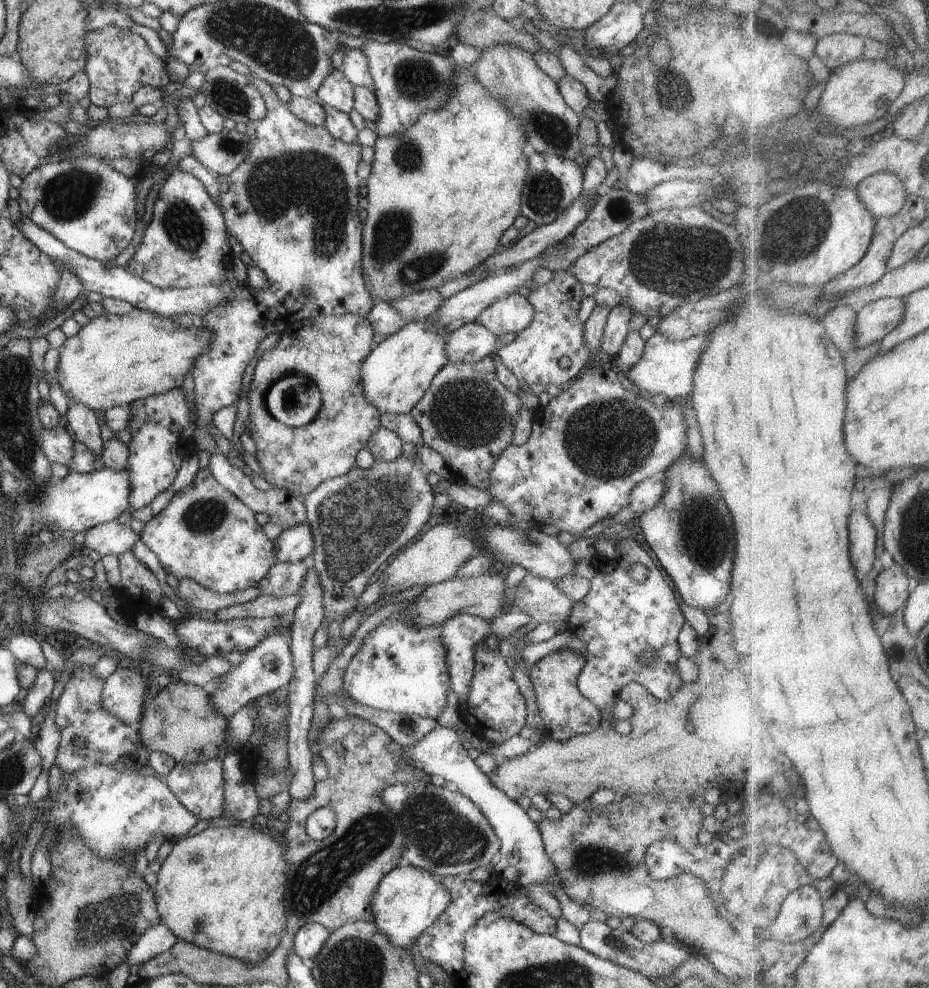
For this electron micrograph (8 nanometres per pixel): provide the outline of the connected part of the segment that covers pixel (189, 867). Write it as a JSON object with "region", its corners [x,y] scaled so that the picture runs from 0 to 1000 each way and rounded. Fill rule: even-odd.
{"region":[[[257,835],[224,838],[211,846],[186,852],[186,856],[174,872],[166,899],[173,934],[183,939],[192,952],[211,955],[268,976],[282,974],[302,953],[309,937],[306,895],[310,872],[306,870],[305,854],[284,844],[279,837],[267,839]]]}

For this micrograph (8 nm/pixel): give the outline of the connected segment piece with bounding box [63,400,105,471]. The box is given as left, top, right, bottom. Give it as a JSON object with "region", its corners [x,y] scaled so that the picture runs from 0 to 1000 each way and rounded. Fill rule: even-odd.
{"region":[[[75,405],[68,427],[81,446],[93,449],[95,455],[99,455],[103,460],[103,464],[105,464],[103,466],[103,477],[113,474],[109,466],[111,445],[105,419],[98,412],[90,411],[88,407]]]}

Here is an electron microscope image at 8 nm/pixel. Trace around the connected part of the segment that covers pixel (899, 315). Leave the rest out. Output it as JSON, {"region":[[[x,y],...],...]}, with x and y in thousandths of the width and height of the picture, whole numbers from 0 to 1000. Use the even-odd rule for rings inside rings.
{"region":[[[954,301],[933,308],[925,315],[922,352],[950,345],[975,320],[976,304],[972,301]]]}

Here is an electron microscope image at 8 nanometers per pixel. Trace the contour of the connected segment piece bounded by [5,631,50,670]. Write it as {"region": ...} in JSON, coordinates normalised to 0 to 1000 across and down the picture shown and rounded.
{"region":[[[11,639],[5,654],[20,671],[37,674],[40,678],[54,676],[44,658],[43,650],[34,644],[28,644],[20,639]]]}

